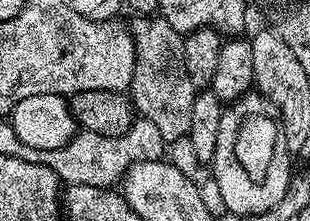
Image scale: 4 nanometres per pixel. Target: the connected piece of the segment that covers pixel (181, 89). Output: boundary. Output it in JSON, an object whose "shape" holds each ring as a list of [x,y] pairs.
{"shape":[[[137,16],[134,22],[128,23],[129,32],[133,35],[135,44],[135,72],[128,88],[131,95],[134,111],[140,117],[151,120],[155,128],[165,137],[166,143],[174,142],[180,138],[186,137],[191,128],[191,104],[195,93],[191,80],[187,76],[187,68],[183,64],[183,44],[184,37],[167,24],[167,20],[160,16]]]}

